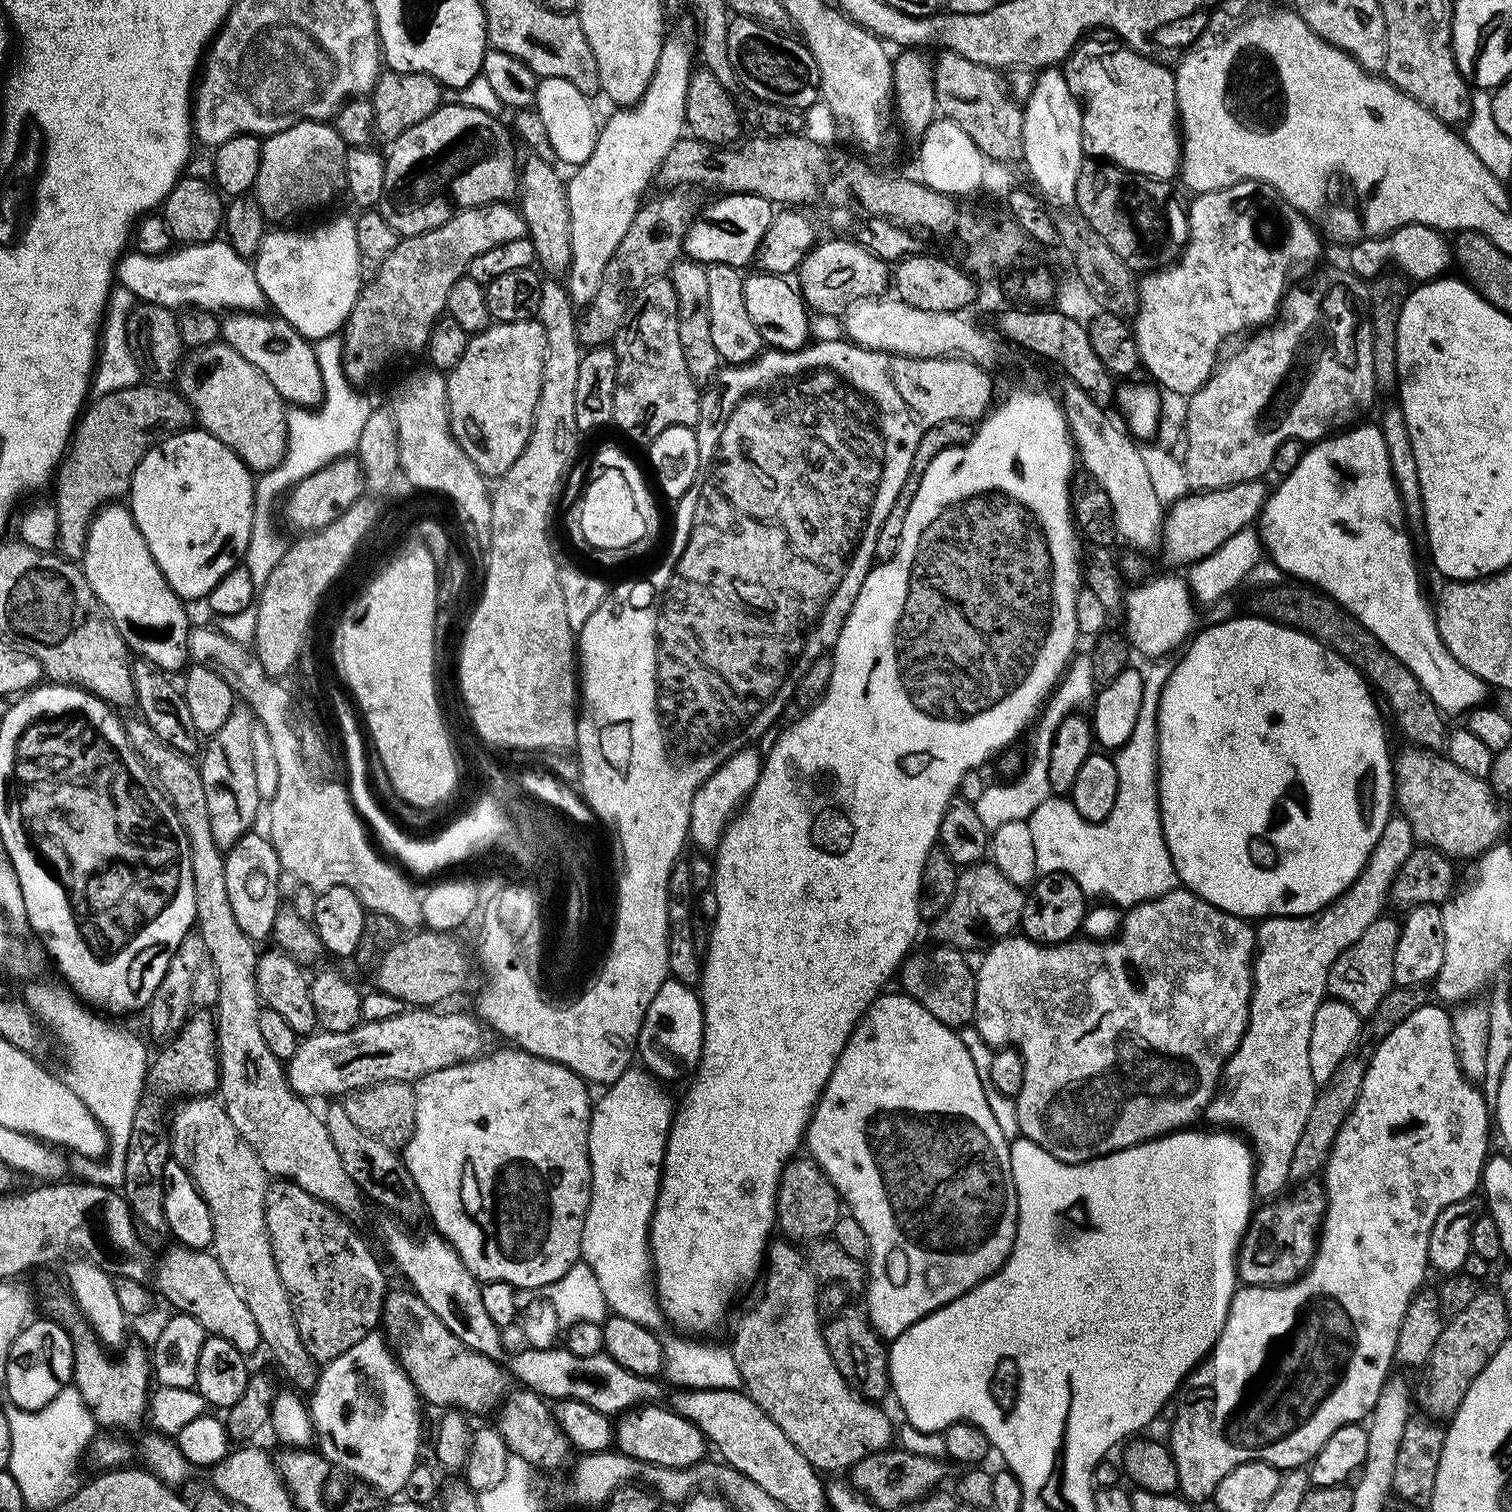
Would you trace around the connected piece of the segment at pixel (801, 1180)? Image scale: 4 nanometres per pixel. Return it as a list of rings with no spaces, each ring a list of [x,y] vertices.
[[[793,1158],[782,1170],[776,1191],[776,1222],[789,1241],[813,1242],[831,1237],[842,1215],[842,1201],[834,1182],[811,1158]]]

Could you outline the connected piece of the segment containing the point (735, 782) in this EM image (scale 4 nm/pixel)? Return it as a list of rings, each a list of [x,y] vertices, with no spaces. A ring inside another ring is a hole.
[[[755,747],[743,748],[736,752],[729,760],[722,762],[710,778],[696,791],[690,804],[690,826],[688,827],[688,840],[696,843],[700,850],[715,850],[720,847],[720,839],[731,824],[733,816],[744,806],[744,801],[754,790],[760,777],[762,767],[761,753],[756,753]]]

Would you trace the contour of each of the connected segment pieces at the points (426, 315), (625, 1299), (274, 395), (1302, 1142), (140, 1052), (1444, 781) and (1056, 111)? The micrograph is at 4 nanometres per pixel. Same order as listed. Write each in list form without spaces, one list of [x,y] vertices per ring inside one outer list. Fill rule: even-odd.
[[[505,202],[461,208],[442,226],[417,236],[401,238],[398,246],[394,246],[390,258],[386,258],[386,262],[380,268],[380,273],[361,287],[358,298],[354,302],[354,310],[342,329],[346,337],[346,372],[353,385],[364,386],[360,384],[366,383],[371,376],[378,375],[383,370],[384,364],[390,363],[395,356],[404,356],[407,352],[423,353],[428,346],[430,330],[436,321],[445,315],[446,298],[450,295],[450,286],[454,286],[458,278],[466,275],[470,262],[474,262],[478,254],[486,254],[486,250],[502,242],[522,240],[527,235],[528,227],[519,207]]]
[[[630,1066],[622,1078],[595,1097],[588,1139],[592,1193],[580,1243],[580,1260],[598,1278],[609,1313],[653,1330],[659,1329],[665,1318],[650,1279],[654,1269],[648,1230],[656,1212],[664,1151],[674,1115],[674,1104],[659,1086],[643,1067]]]
[[[223,342],[191,349],[178,369],[179,380],[178,391],[192,409],[195,423],[225,444],[253,473],[269,472],[283,462],[288,449],[288,408],[278,390],[274,390],[272,383],[266,379],[266,374],[246,362],[238,350]]]
[[[1348,1055],[1341,1065],[1334,1070],[1327,1084],[1316,1093],[1316,1101],[1310,1110],[1310,1118],[1306,1122],[1306,1130],[1302,1130],[1302,1138],[1298,1138],[1298,1146],[1294,1149],[1294,1159],[1290,1161],[1290,1177],[1299,1182],[1315,1177],[1328,1162],[1328,1155],[1334,1146],[1338,1130],[1346,1122],[1356,1104],[1358,1094],[1362,1090],[1362,1082],[1366,1078],[1369,1057]]]
[[[32,984],[22,993],[22,999],[50,1033],[51,1039],[55,1043],[57,1040],[64,1050],[67,1057],[66,1070],[62,1072],[64,1084],[78,1095],[108,1135],[108,1155],[101,1160],[81,1161],[81,1177],[87,1183],[118,1188],[124,1182],[125,1152],[133,1133],[134,1114],[140,1107],[147,1085],[150,1052],[148,1056],[148,1050],[140,1039],[103,1024],[90,1013],[93,1011],[64,992],[52,984]]]
[[[1415,746],[1405,749],[1405,752],[1395,753],[1394,756],[1394,804],[1399,815],[1410,822],[1410,830],[1421,845],[1437,848],[1442,855],[1461,862],[1471,861],[1501,843],[1503,836],[1500,835],[1508,828],[1508,816],[1487,780],[1479,780],[1474,778],[1474,774],[1466,774],[1466,770],[1458,770],[1458,766],[1454,766],[1447,755]]]
[[[1049,66],[1036,77],[1033,93],[1023,101],[1024,155],[1022,164],[1028,167],[1032,180],[1037,184],[1039,195],[1045,201],[1075,205],[1076,183],[1081,166],[1086,162],[1084,131],[1080,102],[1070,90],[1063,71]]]

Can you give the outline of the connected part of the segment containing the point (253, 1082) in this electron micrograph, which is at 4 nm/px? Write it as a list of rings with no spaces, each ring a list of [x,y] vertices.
[[[130,718],[124,720],[126,738],[130,738],[130,744],[154,773],[154,779],[160,785],[160,791],[167,796],[172,803],[172,808],[178,814],[182,826],[186,830],[186,838],[190,842],[190,870],[194,878],[194,898],[196,899],[196,923],[207,959],[217,972],[218,996],[214,1005],[216,1018],[216,1050],[220,1057],[220,1082],[218,1096],[224,1105],[226,1114],[230,1114],[230,1122],[234,1122],[234,1130],[246,1138],[248,1145],[255,1150],[262,1162],[265,1172],[269,1177],[282,1180],[293,1180],[302,1190],[308,1194],[314,1194],[335,1208],[341,1216],[349,1221],[359,1221],[359,1216],[364,1212],[365,1197],[360,1186],[356,1185],[346,1174],[338,1151],[330,1138],[330,1132],[325,1124],[325,1117],[311,1108],[305,1097],[296,1095],[296,1091],[288,1085],[285,1065],[266,1046],[262,1039],[262,1029],[259,1028],[262,1003],[259,990],[256,989],[256,961],[258,957],[257,941],[250,939],[238,926],[234,918],[233,909],[230,906],[229,895],[226,894],[226,879],[224,869],[225,853],[214,842],[214,833],[210,830],[210,810],[206,807],[206,789],[202,787],[202,774],[195,759],[182,755],[174,750],[150,726],[143,718]]]

